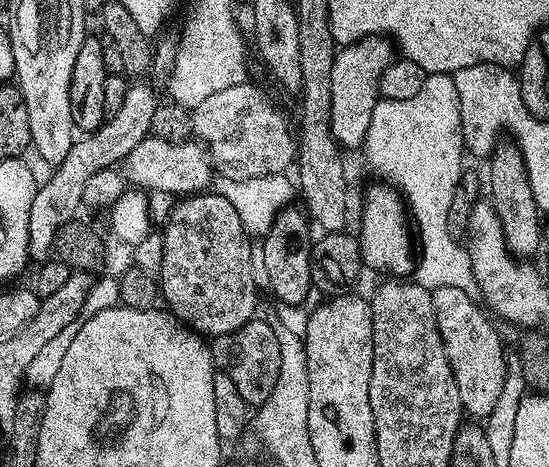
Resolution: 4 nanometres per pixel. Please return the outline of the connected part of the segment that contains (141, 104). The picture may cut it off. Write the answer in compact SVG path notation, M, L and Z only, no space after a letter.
M135 82L130 85L125 94L125 102L121 105L121 110L110 113L104 119L103 125L96 132L89 132L80 135L69 146L69 150L65 154L65 158L59 164L54 165L51 177L47 181L40 183L35 190L33 198L33 206L29 206L29 250L28 257L35 262L43 262L52 255L55 247L55 239L57 238L57 230L61 230L61 226L65 226L70 220L76 219L80 215L79 208L83 204L83 195L85 194L85 182L89 182L89 178L93 176L99 169L115 168L122 165L124 158L129 154L133 154L133 150L143 139L151 135L151 127L153 126L153 110L157 110L157 106L161 102L161 96L155 93L155 88L151 84L139 84L143 82Z

